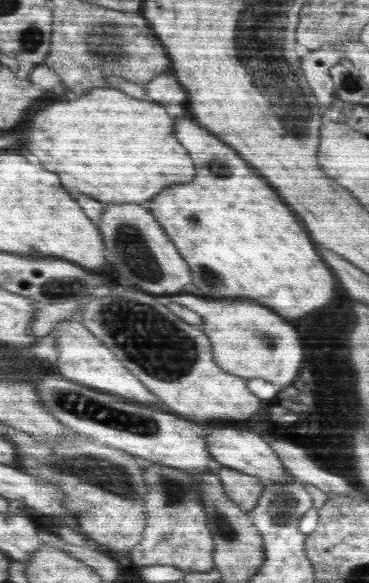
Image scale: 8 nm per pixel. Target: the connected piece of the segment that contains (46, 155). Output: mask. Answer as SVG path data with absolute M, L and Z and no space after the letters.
M111 86L94 87L89 96L77 96L73 100L60 97L41 106L26 124L23 140L29 152L39 158L43 168L49 168L49 172L61 172L65 188L83 192L107 204L143 202L159 194L163 188L189 182L195 176L195 168L187 156L187 150L173 136L173 120L176 118L169 116L165 110L161 104L133 100L125 92Z

